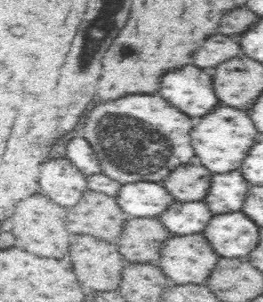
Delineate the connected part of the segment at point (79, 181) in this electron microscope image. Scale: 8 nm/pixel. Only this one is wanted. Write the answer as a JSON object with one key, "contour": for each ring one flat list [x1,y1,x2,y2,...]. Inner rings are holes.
{"contour":[[67,159,43,163,39,183,49,193,49,197,53,197,53,201,63,207,77,205,88,190,85,175]]}

